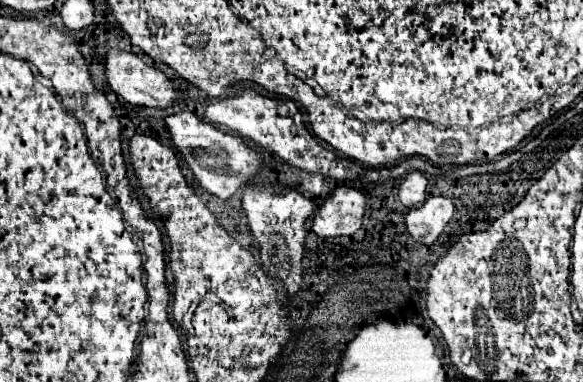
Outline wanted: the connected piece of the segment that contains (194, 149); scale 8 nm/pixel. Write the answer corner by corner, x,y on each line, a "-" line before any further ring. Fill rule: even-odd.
177,111
173,115
167,115
163,123
171,137
171,143
175,145
175,149
179,149
179,153
183,155
183,161
193,171
199,185
205,187
209,193
221,199
229,199
243,185
253,183
253,173
259,171
261,157
253,149
249,149
243,143
243,139
223,133
209,123
203,123
191,111

